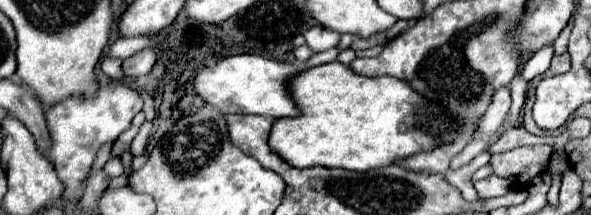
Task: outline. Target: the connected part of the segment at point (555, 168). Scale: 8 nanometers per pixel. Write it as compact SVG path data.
M556 152L552 158L550 158L550 164L548 164L548 172L550 176L564 176L564 172L568 170L568 162L566 162L566 156L562 152Z

